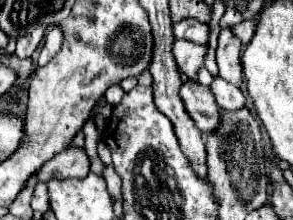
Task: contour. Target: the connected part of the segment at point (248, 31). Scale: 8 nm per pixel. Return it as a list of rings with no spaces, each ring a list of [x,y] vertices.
[[[256,17],[254,19],[244,19],[242,23],[238,23],[236,27],[232,27],[232,31],[236,31],[238,39],[242,41],[242,47],[246,47],[256,31]]]

